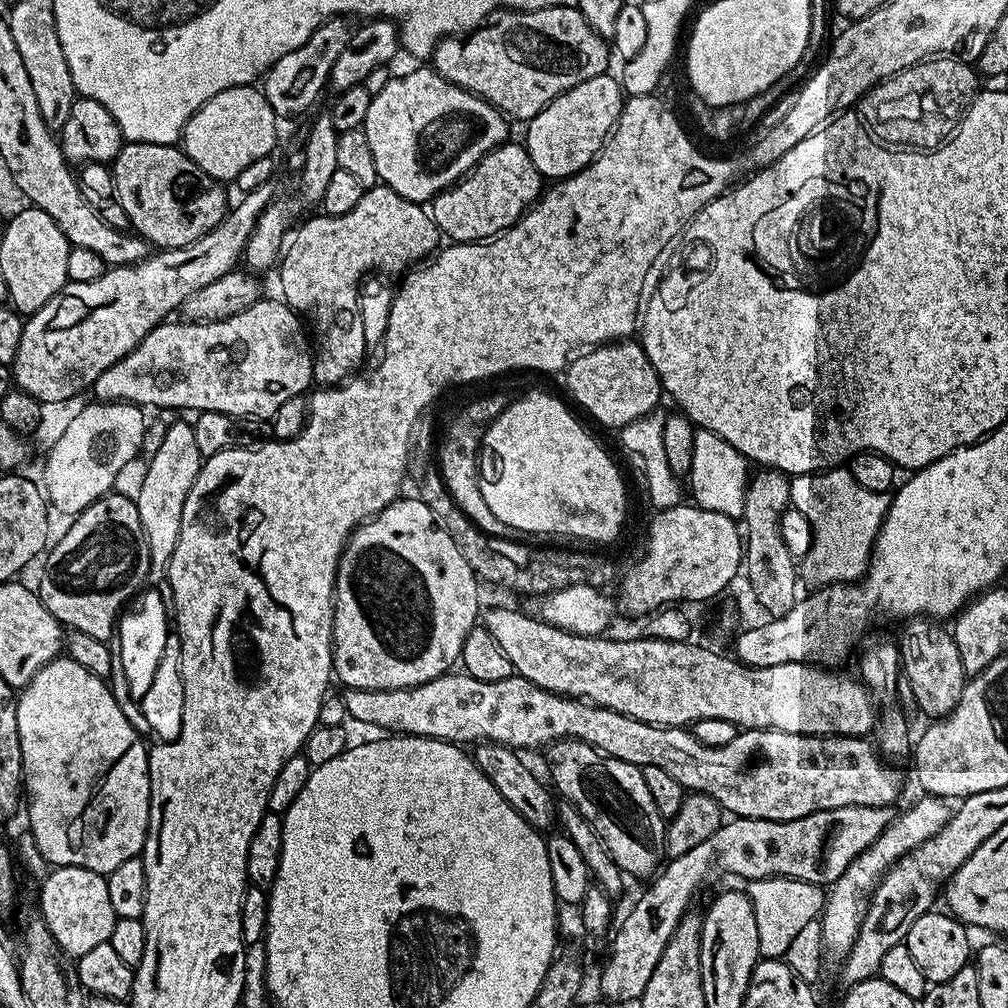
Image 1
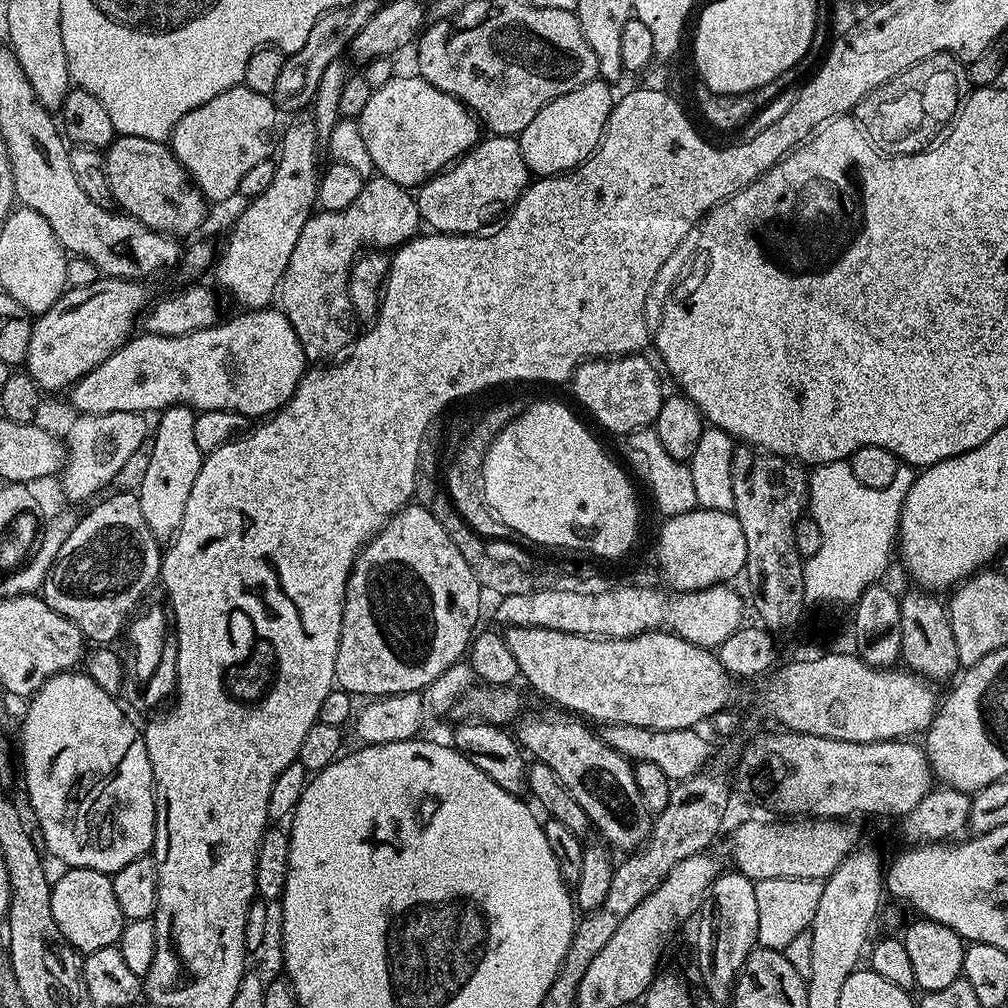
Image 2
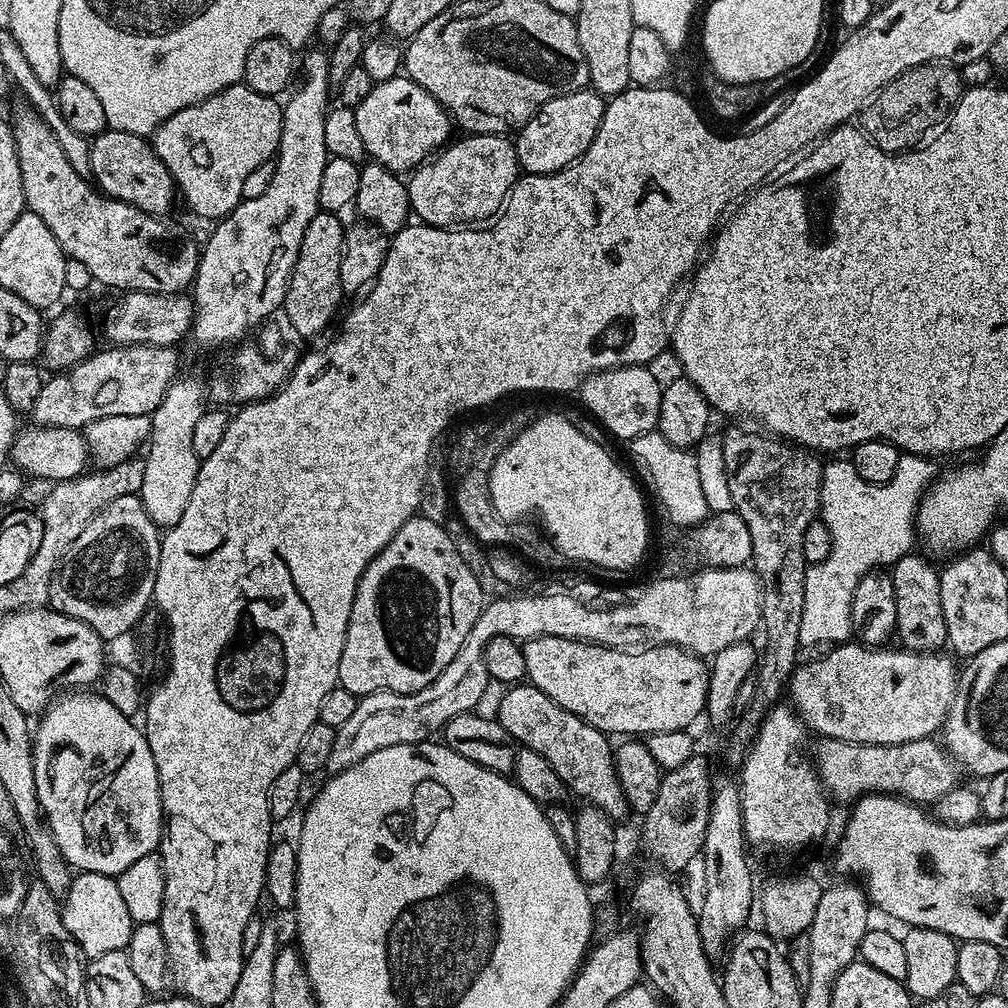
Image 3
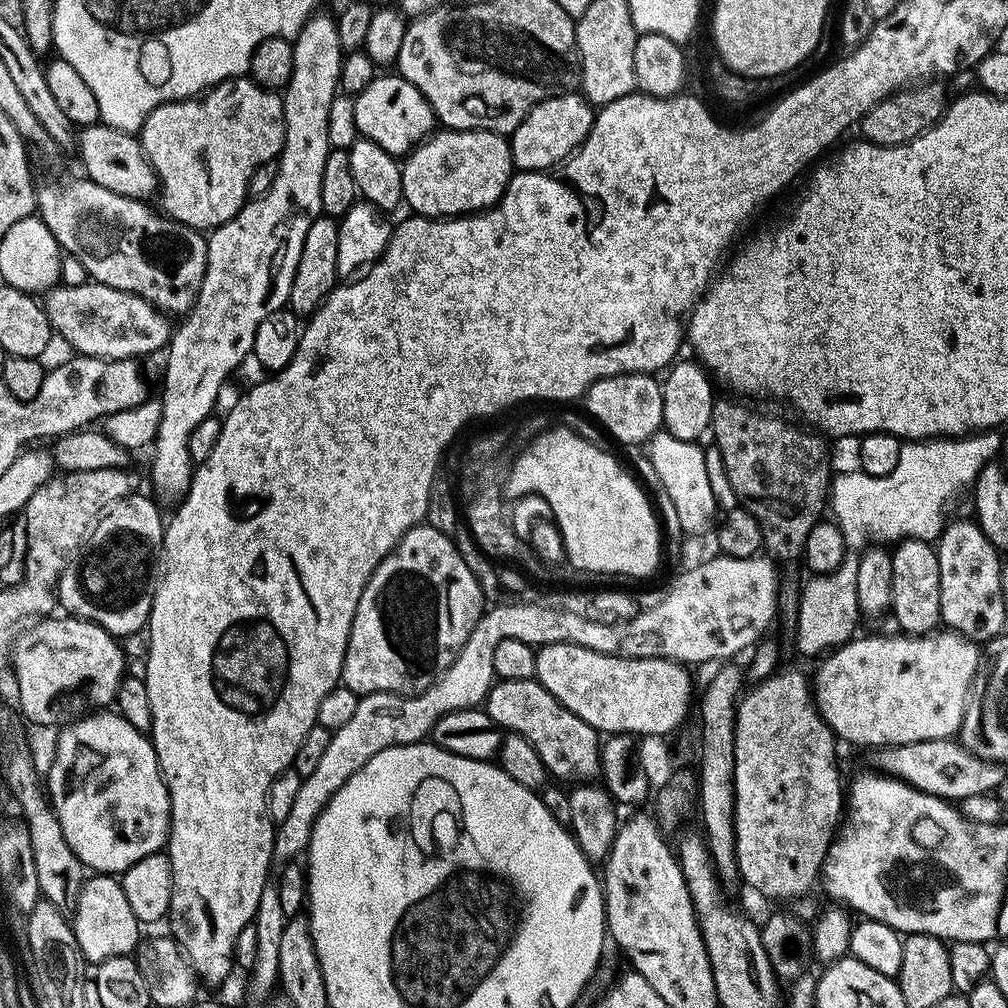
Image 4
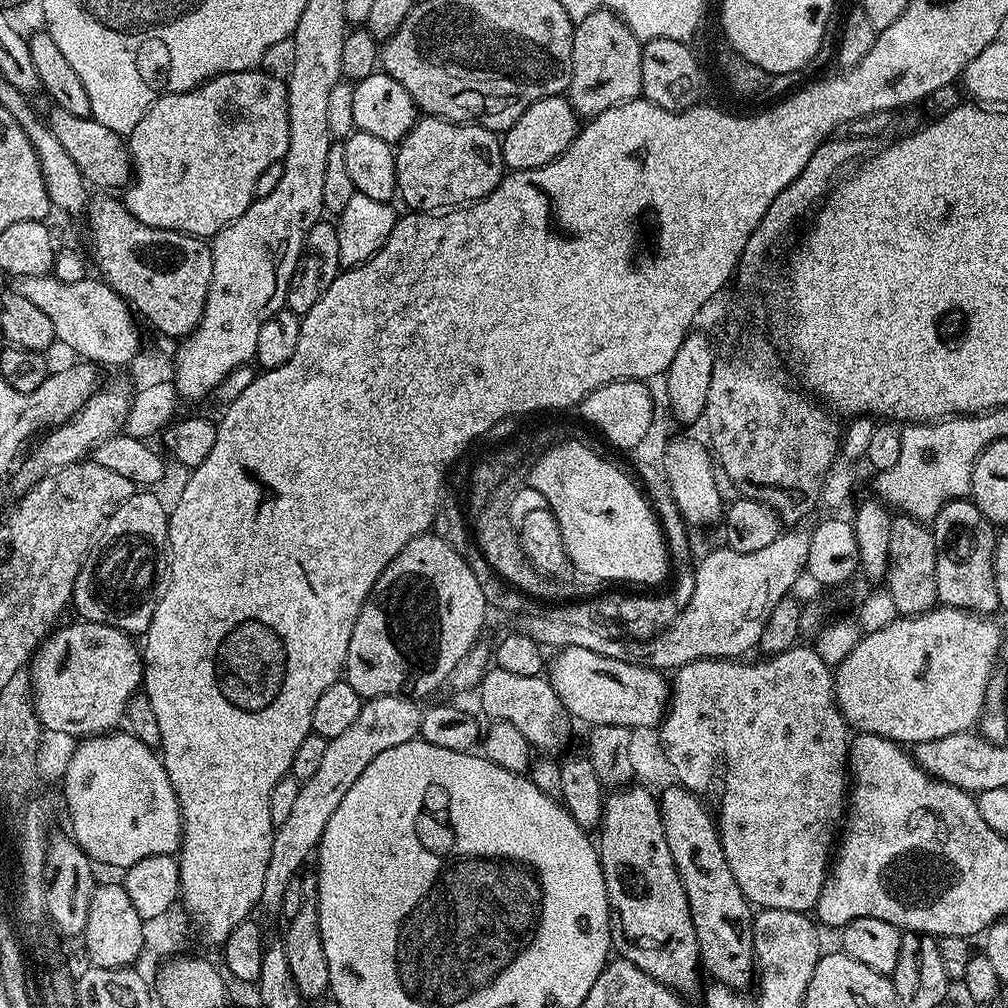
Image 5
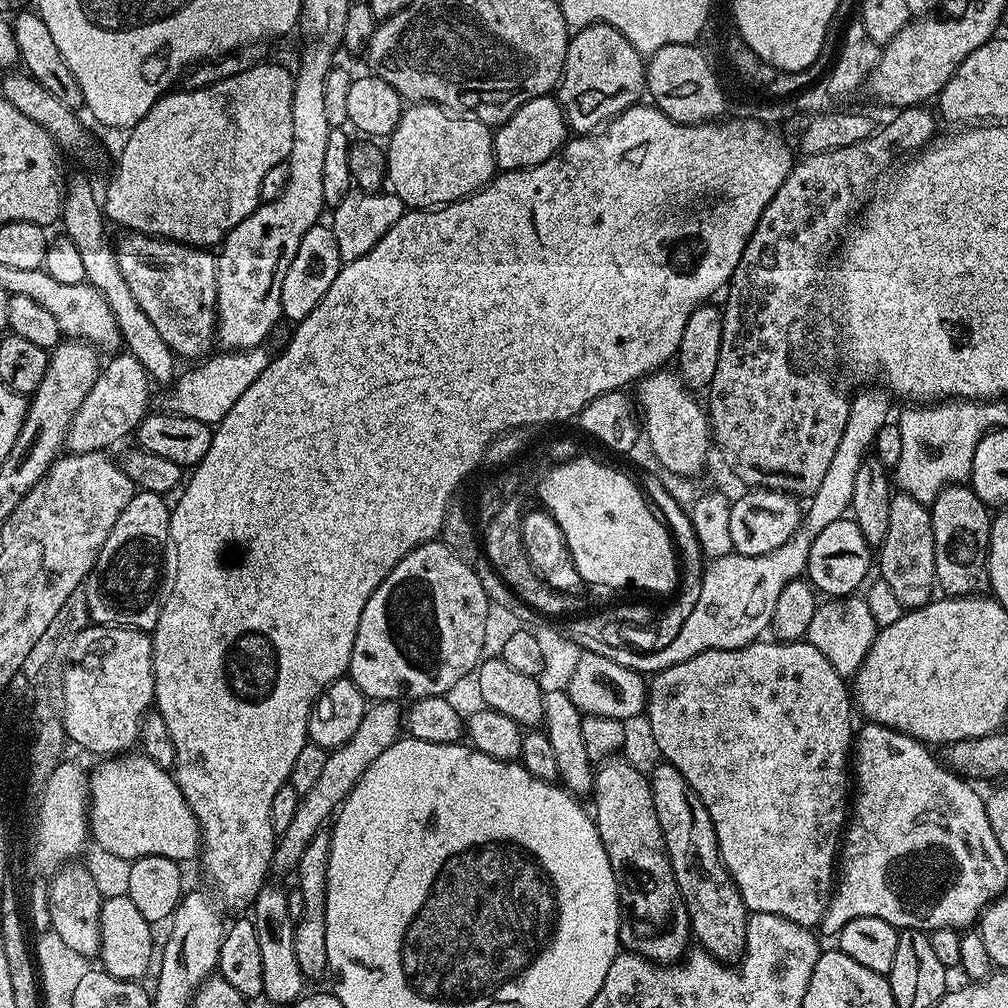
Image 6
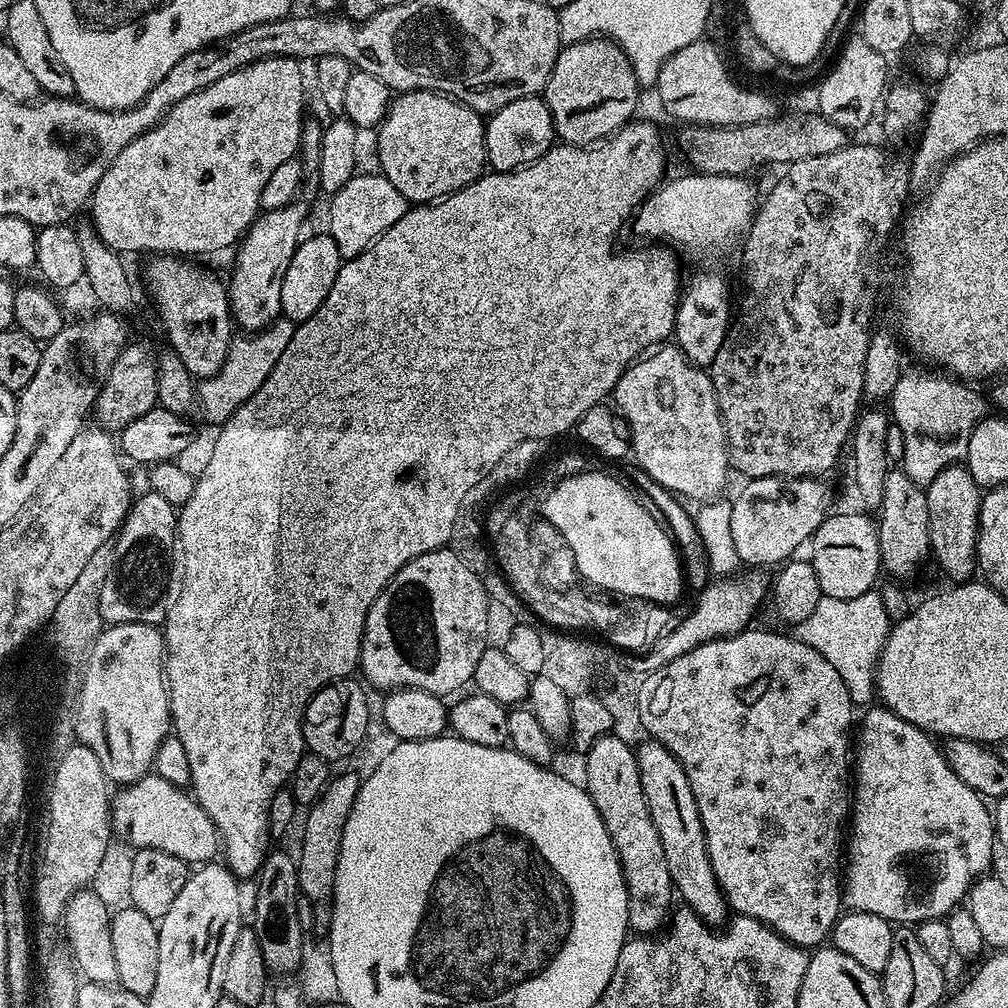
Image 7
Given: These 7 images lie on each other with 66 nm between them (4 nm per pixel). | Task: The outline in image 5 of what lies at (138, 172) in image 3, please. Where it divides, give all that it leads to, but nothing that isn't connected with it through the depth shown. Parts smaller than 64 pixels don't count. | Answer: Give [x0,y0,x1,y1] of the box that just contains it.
[46,106,133,190]

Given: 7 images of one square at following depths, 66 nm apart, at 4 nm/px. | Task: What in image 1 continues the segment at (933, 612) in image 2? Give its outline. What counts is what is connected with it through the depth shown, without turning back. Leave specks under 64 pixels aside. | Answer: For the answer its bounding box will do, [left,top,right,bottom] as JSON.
[898,618,966,721]

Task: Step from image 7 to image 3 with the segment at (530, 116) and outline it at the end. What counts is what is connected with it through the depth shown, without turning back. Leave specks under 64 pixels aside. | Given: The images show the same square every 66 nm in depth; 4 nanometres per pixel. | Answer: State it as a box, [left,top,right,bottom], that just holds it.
[515,90,605,176]

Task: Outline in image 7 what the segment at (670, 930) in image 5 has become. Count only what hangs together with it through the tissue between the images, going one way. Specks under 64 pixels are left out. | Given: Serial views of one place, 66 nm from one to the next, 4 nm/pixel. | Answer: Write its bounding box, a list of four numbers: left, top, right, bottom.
[583,734,674,934]

